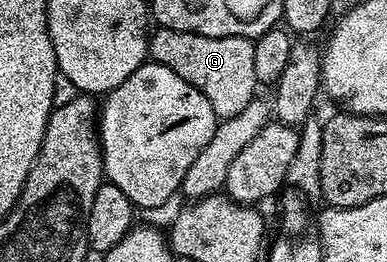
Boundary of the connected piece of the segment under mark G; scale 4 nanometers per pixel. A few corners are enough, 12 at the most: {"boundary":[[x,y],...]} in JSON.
{"boundary":[[154,28],[148,56],[187,79],[219,119],[255,98],[247,37]]}

